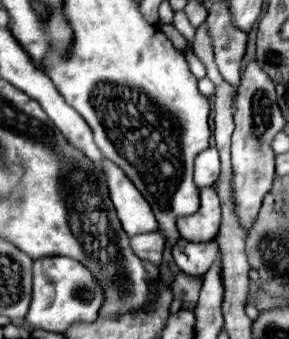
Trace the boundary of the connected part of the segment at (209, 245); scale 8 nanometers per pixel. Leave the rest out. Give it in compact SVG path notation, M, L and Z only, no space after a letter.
M178 238L178 242L172 246L172 256L184 274L204 276L218 258L218 244L216 240L188 242L186 238Z

